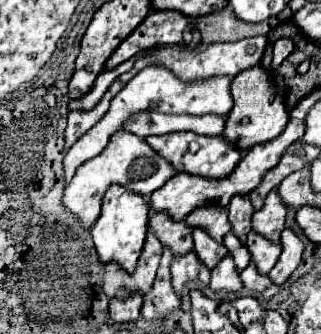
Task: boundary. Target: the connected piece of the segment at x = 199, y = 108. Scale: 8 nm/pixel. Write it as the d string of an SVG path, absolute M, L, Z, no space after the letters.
M148 65L136 77L132 77L124 89L112 99L110 109L106 115L96 123L88 133L84 133L66 153L64 159L64 173L66 183L74 177L76 169L86 163L88 159L96 157L108 145L112 133L122 129L122 123L140 111L160 111L160 113L190 113L190 115L226 115L232 109L232 95L230 95L230 81L232 77L212 77L204 81L180 81L172 71L160 65Z

